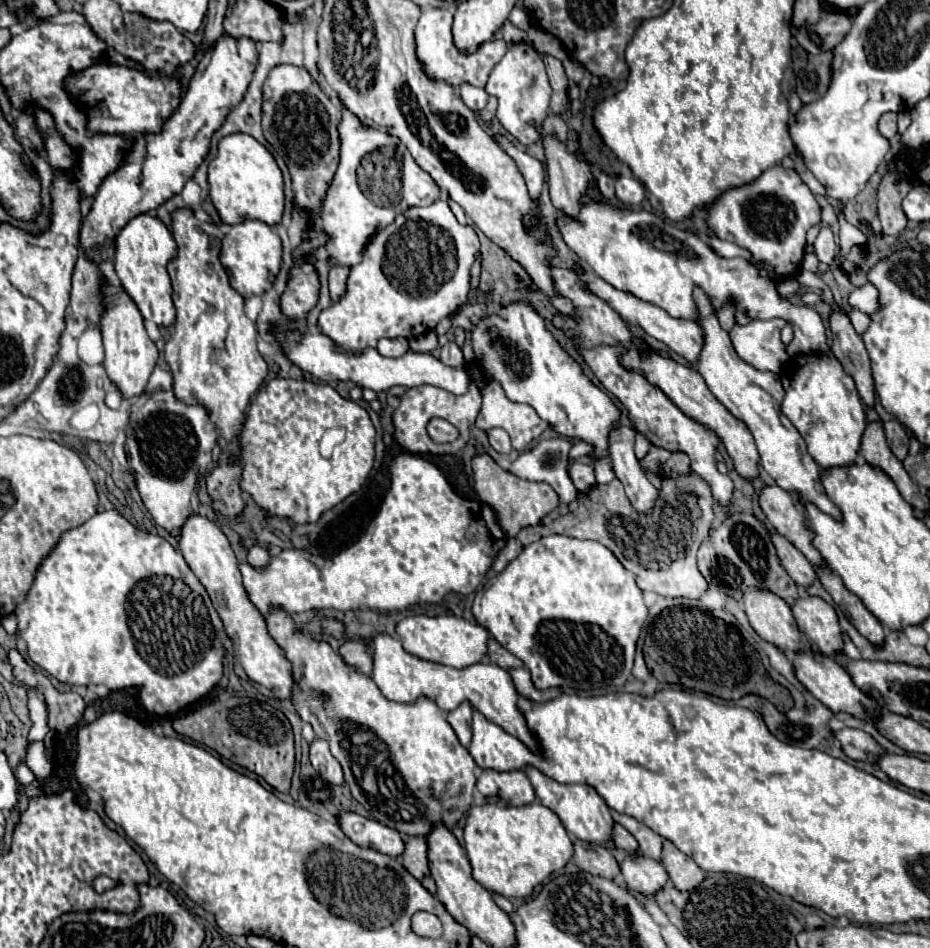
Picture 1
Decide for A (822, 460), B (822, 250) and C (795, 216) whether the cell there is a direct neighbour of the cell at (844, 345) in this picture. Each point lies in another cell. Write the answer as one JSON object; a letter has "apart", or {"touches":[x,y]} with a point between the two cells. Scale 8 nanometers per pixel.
{"A":{"touches":[851,377]},"B":"apart","C":"apart"}

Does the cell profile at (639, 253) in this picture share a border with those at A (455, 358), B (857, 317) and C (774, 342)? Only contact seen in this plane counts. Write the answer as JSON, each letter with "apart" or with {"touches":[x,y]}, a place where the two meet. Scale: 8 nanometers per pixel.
{"A":"apart","B":"apart","C":{"touches":[762,319]}}

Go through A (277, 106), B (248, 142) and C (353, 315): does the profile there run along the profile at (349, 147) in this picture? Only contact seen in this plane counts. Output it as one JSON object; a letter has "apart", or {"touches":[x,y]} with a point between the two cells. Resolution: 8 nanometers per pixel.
{"A":{"touches":[336,167]},"B":"apart","C":{"touches":[389,224]}}

